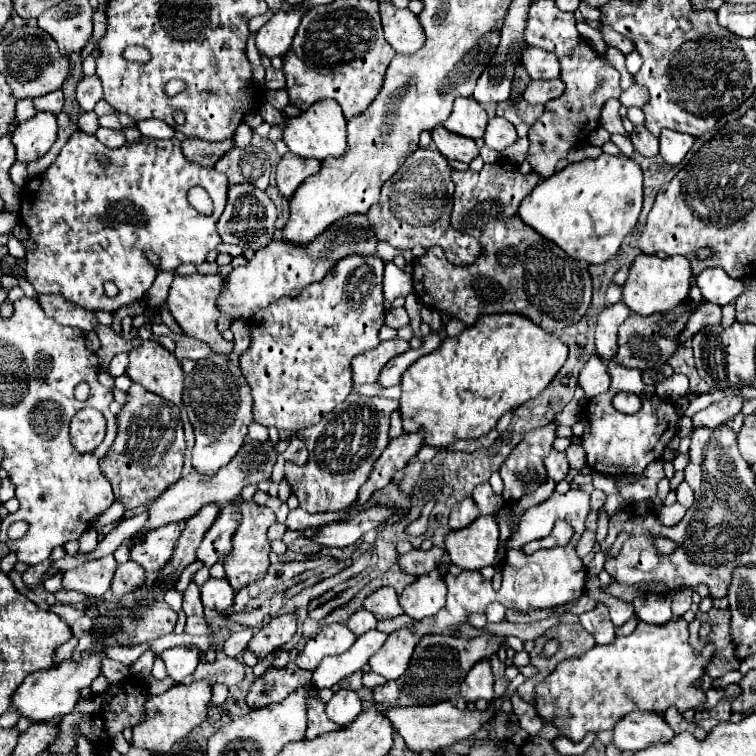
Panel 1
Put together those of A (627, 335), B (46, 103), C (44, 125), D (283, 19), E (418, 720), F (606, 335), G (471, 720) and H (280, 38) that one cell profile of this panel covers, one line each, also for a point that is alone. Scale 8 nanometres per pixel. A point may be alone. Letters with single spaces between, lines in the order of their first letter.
A
B
C
D H
E G
F

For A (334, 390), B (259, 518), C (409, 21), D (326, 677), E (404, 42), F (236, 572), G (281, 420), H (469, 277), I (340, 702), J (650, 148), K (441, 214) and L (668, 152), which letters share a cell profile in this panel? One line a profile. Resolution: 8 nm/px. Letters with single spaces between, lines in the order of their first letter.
A G
B F
C E
D
H
I
J
K
L

